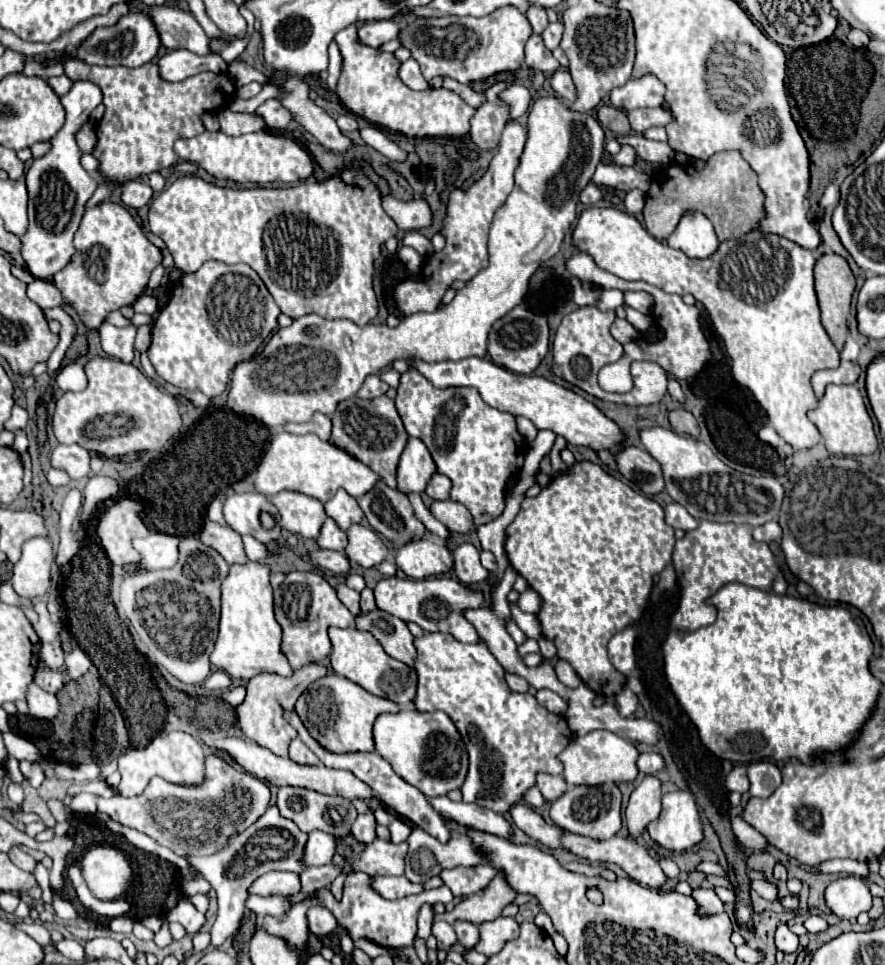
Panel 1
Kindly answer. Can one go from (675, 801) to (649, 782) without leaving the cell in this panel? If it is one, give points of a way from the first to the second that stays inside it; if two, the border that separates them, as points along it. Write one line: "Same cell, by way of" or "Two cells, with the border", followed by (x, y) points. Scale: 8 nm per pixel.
Two cells, with the border (647, 829), (647, 826), (651, 822), (653, 822), (653, 820), (656, 820), (659, 817), (659, 814), (661, 813), (662, 793), (664, 791)

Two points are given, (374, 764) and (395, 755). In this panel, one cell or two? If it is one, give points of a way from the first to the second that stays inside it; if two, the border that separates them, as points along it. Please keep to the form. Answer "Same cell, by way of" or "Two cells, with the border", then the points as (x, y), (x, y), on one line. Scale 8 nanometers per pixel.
Two cells, with the border (376, 752), (391, 764), (393, 770), (403, 780), (419, 788), (430, 799)

